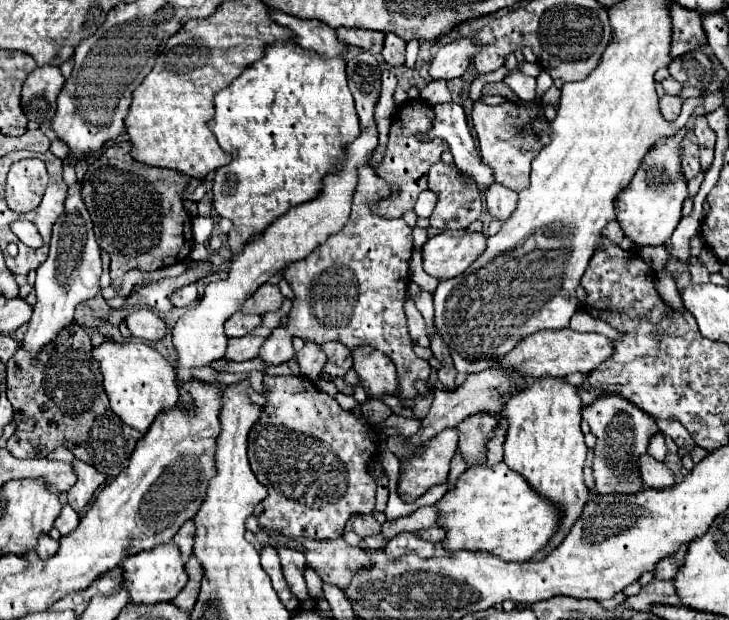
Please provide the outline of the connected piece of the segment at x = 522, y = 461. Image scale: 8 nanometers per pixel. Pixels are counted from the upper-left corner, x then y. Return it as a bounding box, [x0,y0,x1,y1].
[499,377,589,559]

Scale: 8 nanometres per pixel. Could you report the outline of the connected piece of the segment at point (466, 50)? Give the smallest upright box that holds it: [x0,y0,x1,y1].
[429,39,475,79]

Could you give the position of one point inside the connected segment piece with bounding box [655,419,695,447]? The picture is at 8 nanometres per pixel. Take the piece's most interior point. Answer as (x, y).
(672, 427)

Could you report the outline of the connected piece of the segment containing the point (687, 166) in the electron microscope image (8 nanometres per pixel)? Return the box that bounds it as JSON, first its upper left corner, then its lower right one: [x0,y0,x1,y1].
[683,141,701,179]

